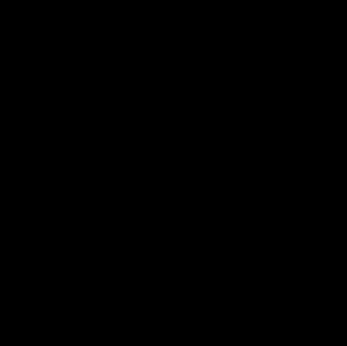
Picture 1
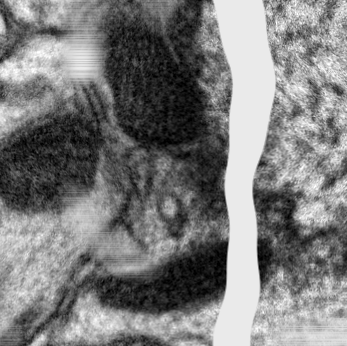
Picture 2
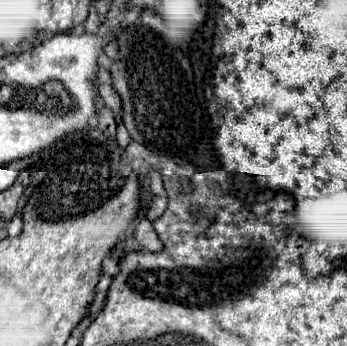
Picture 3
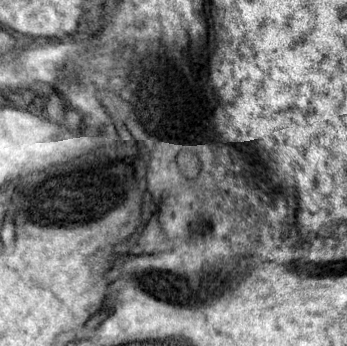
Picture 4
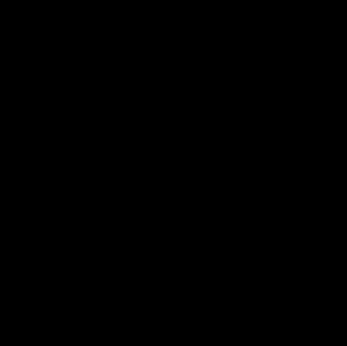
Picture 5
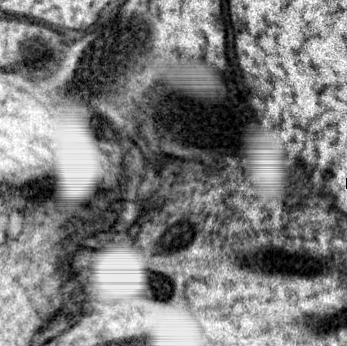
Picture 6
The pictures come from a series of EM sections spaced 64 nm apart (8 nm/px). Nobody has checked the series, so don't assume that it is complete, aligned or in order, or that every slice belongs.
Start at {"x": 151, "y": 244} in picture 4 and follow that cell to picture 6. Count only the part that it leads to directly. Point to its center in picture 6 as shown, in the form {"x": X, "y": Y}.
{"x": 117, "y": 242}

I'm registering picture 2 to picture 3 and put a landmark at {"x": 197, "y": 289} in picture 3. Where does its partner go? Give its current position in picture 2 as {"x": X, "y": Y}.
{"x": 154, "y": 292}

